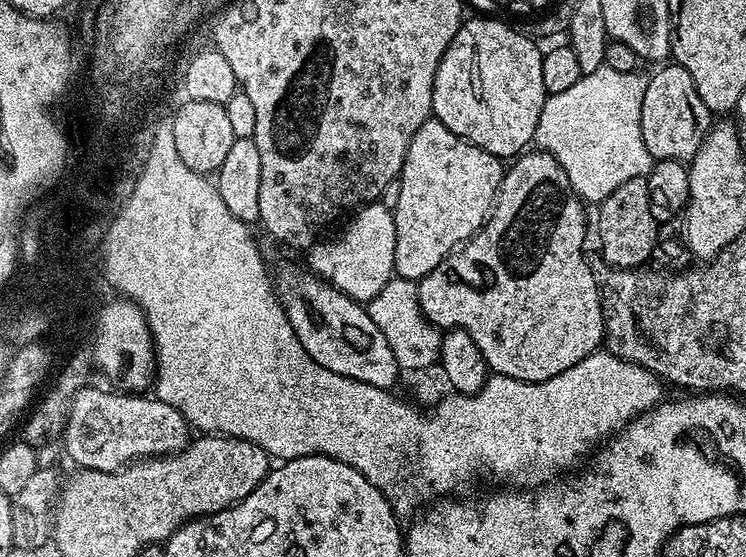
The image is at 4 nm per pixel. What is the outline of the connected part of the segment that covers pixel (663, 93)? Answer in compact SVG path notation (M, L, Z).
M668 62L657 68L660 69L653 76L647 77L646 94L642 94L642 142L646 142L646 150L650 150L653 161L691 161L708 137L713 117L706 102L698 98L694 78L686 74L682 65Z

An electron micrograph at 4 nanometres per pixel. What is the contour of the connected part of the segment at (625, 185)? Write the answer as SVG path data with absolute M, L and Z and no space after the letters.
M645 177L630 178L630 182L622 182L614 194L610 194L605 200L599 201L600 221L595 221L594 232L600 235L600 252L603 263L611 264L613 268L639 268L647 265L652 256L652 251L658 248L658 221L650 210L650 190Z

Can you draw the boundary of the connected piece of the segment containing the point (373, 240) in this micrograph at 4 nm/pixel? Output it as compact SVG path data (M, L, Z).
M373 202L363 205L352 218L333 240L321 239L307 249L307 267L324 283L332 284L350 299L369 302L386 286L388 280L393 278L396 270L396 231L392 208L384 205L384 202Z

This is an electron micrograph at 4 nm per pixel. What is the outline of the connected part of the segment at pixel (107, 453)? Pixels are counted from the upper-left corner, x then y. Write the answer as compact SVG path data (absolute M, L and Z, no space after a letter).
M87 386L78 390L69 406L62 443L80 468L99 472L118 472L138 460L170 456L190 442L190 425L174 406L152 394L129 394L123 390L103 392Z

